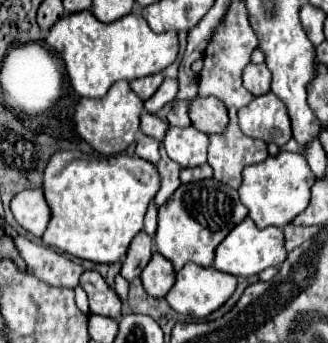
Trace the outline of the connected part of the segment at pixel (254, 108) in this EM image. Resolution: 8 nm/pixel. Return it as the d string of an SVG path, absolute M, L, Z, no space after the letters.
M275 93L259 95L249 105L241 107L239 127L245 135L279 147L291 139L291 119Z

